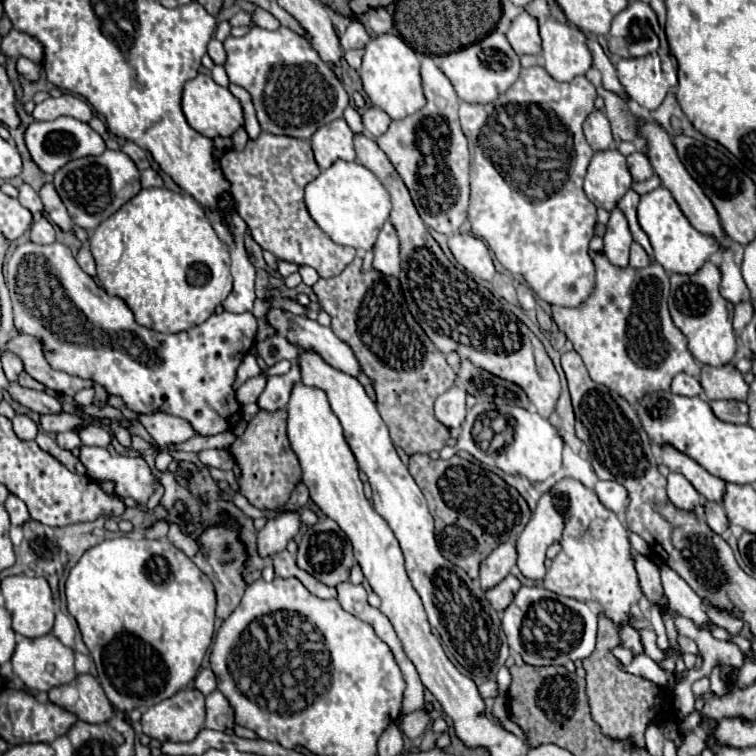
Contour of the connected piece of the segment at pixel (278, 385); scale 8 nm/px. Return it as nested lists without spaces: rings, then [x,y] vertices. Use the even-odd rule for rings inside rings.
[[[293,362],[291,370],[287,374],[281,374],[281,376],[271,376],[267,380],[267,388],[263,390],[263,394],[259,396],[257,404],[261,410],[267,410],[267,412],[275,412],[275,410],[281,410],[287,406],[289,398],[291,398],[291,392],[293,392],[293,386],[301,382],[301,376],[299,376],[299,366]]]

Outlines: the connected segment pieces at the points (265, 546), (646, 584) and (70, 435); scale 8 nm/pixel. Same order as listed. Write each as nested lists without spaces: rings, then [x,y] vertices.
[[[283,512],[281,516],[267,520],[265,528],[259,530],[259,554],[269,556],[285,550],[287,542],[299,534],[301,518],[297,512]]]
[[[633,550],[633,560],[635,560],[637,574],[639,574],[641,590],[647,596],[647,600],[651,604],[657,604],[661,610],[667,610],[669,608],[669,600],[667,600],[667,596],[663,592],[663,586],[661,586],[659,568],[647,556],[641,556],[635,550]]]
[[[63,432],[63,434],[57,434],[57,444],[61,448],[73,450],[73,448],[79,448],[81,446],[81,440],[79,440],[79,434],[77,432]]]

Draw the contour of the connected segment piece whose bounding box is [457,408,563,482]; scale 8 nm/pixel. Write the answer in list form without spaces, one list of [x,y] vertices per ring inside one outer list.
[[[513,408],[513,418],[515,418],[515,434],[513,434],[513,442],[509,446],[503,448],[503,452],[497,454],[487,454],[481,452],[481,448],[473,448],[473,438],[471,434],[467,434],[471,430],[471,420],[465,424],[465,432],[459,436],[457,440],[457,450],[467,450],[473,458],[477,458],[479,462],[487,464],[487,466],[495,466],[499,470],[503,470],[505,474],[517,474],[517,476],[525,476],[529,482],[545,482],[551,476],[555,476],[561,468],[561,450],[563,450],[563,442],[559,436],[555,436],[553,426],[539,416],[537,412],[529,412],[523,408]]]

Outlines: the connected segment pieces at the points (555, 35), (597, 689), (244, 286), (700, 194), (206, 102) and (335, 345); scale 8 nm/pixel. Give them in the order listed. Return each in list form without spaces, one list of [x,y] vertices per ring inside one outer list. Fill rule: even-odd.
[[[557,20],[541,22],[539,30],[543,38],[543,68],[553,80],[569,82],[591,68],[591,52],[581,30]]]
[[[599,616],[599,632],[597,632],[597,648],[593,656],[583,660],[583,668],[587,670],[587,696],[593,720],[601,726],[601,730],[611,738],[631,738],[637,746],[645,746],[643,734],[651,718],[655,716],[653,706],[657,708],[659,718],[663,712],[667,712],[667,706],[661,704],[663,692],[659,688],[639,676],[631,676],[627,672],[621,672],[617,668],[617,658],[609,654],[613,646],[619,646],[617,626],[611,620],[605,620],[605,616]]]
[[[243,244],[231,248],[233,290],[225,298],[223,308],[229,312],[249,312],[255,302],[255,266],[243,252]]]
[[[643,122],[643,126],[641,126],[641,136],[649,138],[649,142],[651,142],[651,150],[649,150],[647,156],[649,156],[651,164],[653,164],[653,168],[655,168],[657,176],[661,178],[661,184],[673,194],[673,198],[677,200],[681,212],[683,212],[683,214],[687,216],[687,220],[691,222],[691,226],[693,226],[695,230],[699,230],[701,234],[715,238],[715,240],[721,244],[721,248],[725,248],[723,242],[727,240],[727,234],[725,234],[725,230],[723,230],[723,226],[721,226],[719,214],[717,214],[713,202],[711,202],[711,200],[705,196],[705,192],[701,190],[701,186],[689,176],[689,172],[687,172],[685,166],[681,164],[681,160],[679,160],[675,148],[673,148],[671,136],[669,136],[661,126],[651,124],[651,122]]]
[[[199,74],[197,78],[189,80],[189,84],[185,84],[183,112],[185,112],[191,128],[195,128],[199,134],[203,134],[207,138],[217,138],[217,136],[231,138],[239,128],[245,126],[241,102],[227,88],[215,84],[213,78],[205,76],[205,74]]]
[[[273,308],[267,314],[269,324],[277,330],[277,334],[287,336],[289,342],[305,348],[305,350],[315,350],[323,356],[327,364],[333,368],[349,374],[349,376],[359,376],[361,366],[357,358],[353,356],[353,350],[339,340],[331,328],[321,326],[315,320],[309,320],[305,316],[295,316],[291,312]]]

